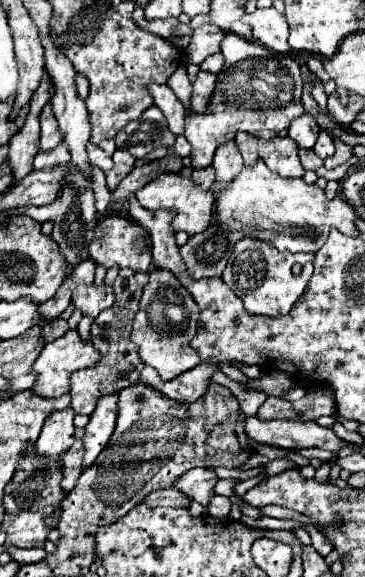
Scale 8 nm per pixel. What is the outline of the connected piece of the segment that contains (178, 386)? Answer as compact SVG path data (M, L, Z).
M201 363L199 367L193 367L191 371L185 371L171 381L163 381L153 367L145 367L141 373L141 381L151 383L151 387L163 391L163 395L169 395L179 403L193 403L195 399L199 399L199 395L203 395L215 371L217 363Z

